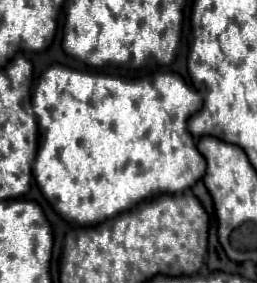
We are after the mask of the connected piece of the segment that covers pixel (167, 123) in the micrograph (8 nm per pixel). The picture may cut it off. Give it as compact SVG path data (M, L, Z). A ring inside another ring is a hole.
M62 65L50 67L40 77L32 97L32 113L38 121L38 155L32 167L34 179L52 209L66 221L82 227L104 223L162 193L180 193L200 181L206 171L206 161L186 131L188 119L200 107L202 97L176 73L120 79Z

